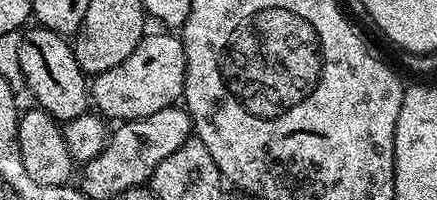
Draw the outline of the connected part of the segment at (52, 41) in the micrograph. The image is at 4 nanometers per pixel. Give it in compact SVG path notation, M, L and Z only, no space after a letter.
M45 28L33 29L25 31L26 39L22 42L22 48L19 47L16 52L25 89L28 88L34 93L34 98L38 101L35 103L51 117L59 123L68 123L87 113L91 105L87 75L83 74L76 60L73 45L63 35Z

